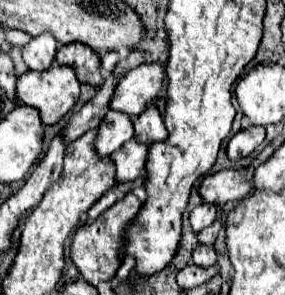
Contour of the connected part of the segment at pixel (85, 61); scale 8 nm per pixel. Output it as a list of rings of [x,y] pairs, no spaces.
[[[68,43],[58,49],[56,61],[60,65],[70,65],[76,71],[76,77],[80,83],[88,83],[92,87],[102,85],[102,75],[100,75],[100,59],[98,55],[82,43]]]

